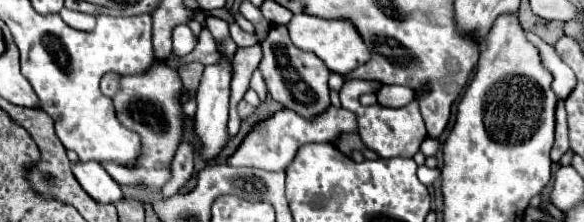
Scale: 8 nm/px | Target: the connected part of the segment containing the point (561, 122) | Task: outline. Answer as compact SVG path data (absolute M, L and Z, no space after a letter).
M558 102L556 108L556 142L552 146L550 158L552 162L558 162L566 152L568 152L568 124L566 124L566 110L564 110L564 102Z

